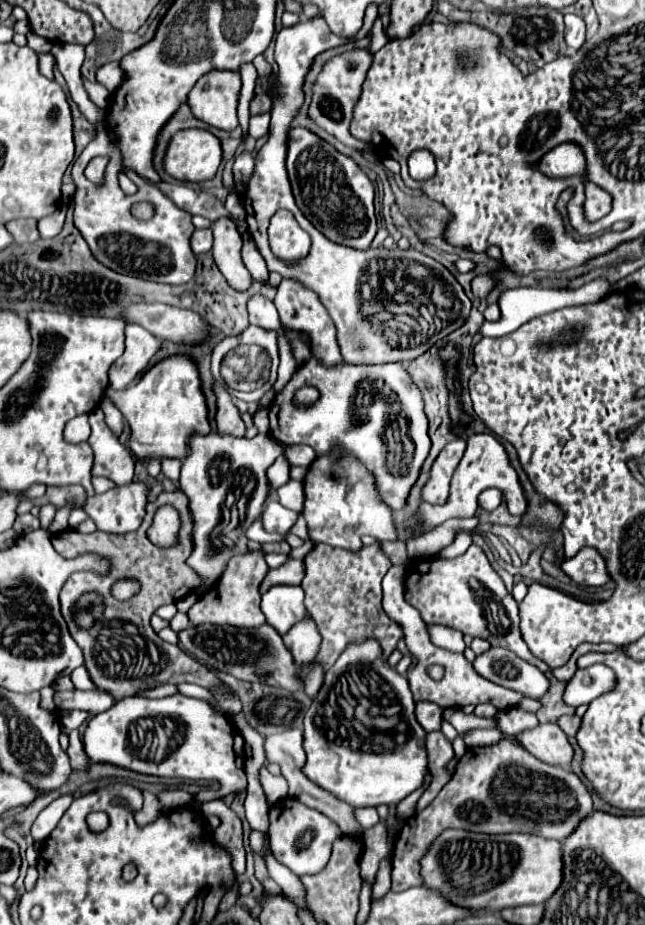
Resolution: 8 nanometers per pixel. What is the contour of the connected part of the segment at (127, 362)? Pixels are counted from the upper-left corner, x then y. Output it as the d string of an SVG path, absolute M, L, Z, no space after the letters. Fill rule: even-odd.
M128 324L124 328L124 336L126 350L108 370L112 390L124 390L148 366L150 358L160 348L158 338L154 338L154 334L136 324Z

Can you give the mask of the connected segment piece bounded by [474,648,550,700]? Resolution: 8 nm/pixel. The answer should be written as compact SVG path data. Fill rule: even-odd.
M490 648L476 656L474 668L490 682L516 690L528 698L540 700L550 690L550 680L534 664L524 662L506 648Z

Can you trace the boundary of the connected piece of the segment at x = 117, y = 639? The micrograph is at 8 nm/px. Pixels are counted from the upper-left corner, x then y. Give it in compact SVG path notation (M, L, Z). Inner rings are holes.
M162 492L154 502L148 502L144 522L138 530L130 534L108 534L108 532L92 532L82 534L74 528L66 528L52 536L54 550L64 558L76 558L80 552L92 550L106 558L112 558L112 570L108 576L100 578L90 572L74 572L60 590L62 616L68 624L72 638L84 652L84 666L90 672L92 682L110 692L116 700L126 696L134 696L140 690L154 688L158 684L178 684L192 682L204 688L212 688L220 684L220 680L206 666L184 654L178 646L166 644L158 638L158 634L150 626L150 614L162 604L178 602L186 594L194 592L200 586L200 578L186 566L186 558L192 550L190 538L190 512L186 510L186 496L176 492ZM164 504L170 504L178 510L180 516L180 532L178 542L168 548L160 548L152 544L146 536L146 530L152 526L152 518L156 510ZM122 578L132 578L140 584L140 592L130 600L116 600L112 596L112 586Z

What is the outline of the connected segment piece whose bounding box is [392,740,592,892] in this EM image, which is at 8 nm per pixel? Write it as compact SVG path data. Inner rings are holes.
M500 740L492 746L468 748L458 760L452 780L434 802L410 816L396 834L392 850L392 890L402 892L412 886L422 886L422 878L418 878L418 858L446 828L486 834L524 832L562 840L574 830L582 816L590 812L590 792L574 772L550 766L508 740Z

